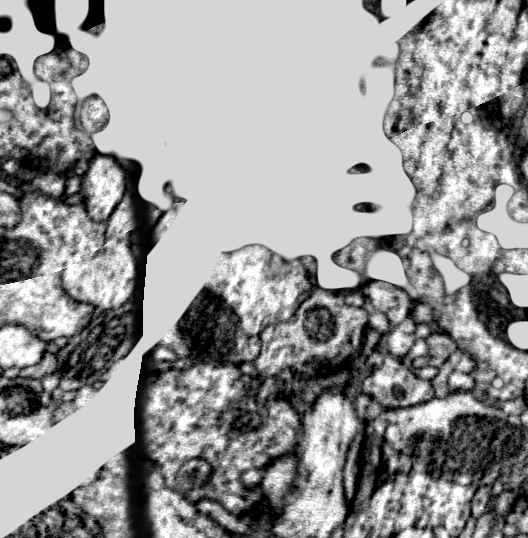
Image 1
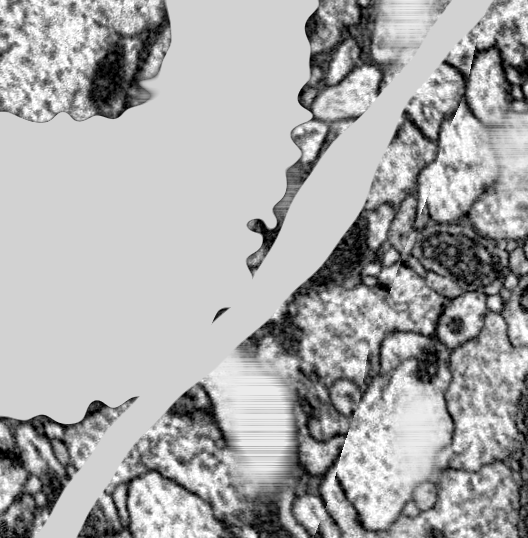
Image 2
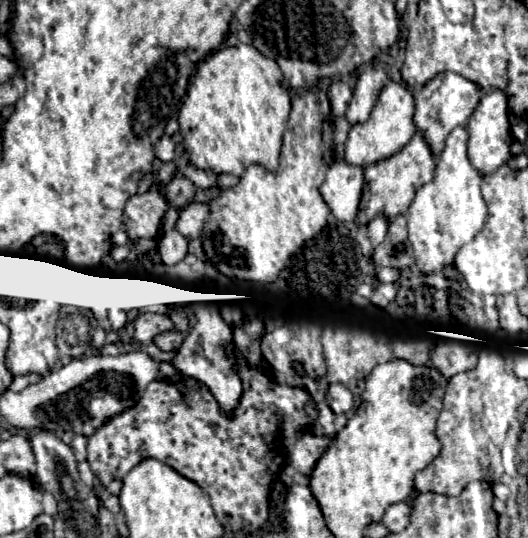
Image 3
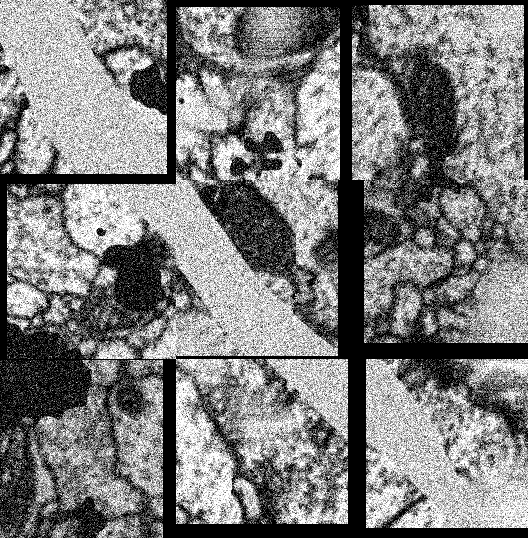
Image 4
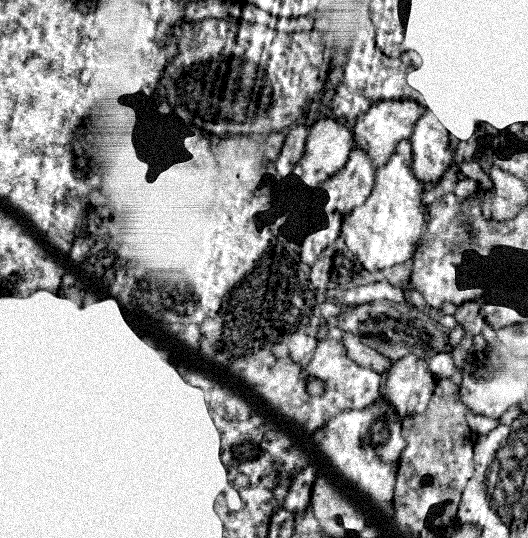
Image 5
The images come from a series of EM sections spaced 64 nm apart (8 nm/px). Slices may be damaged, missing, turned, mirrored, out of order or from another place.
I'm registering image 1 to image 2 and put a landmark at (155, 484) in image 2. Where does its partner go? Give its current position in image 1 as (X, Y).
(409, 536)

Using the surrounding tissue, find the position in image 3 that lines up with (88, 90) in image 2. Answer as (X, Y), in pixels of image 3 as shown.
(129, 115)

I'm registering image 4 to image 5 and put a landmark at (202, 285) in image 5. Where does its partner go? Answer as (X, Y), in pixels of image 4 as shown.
(304, 237)

